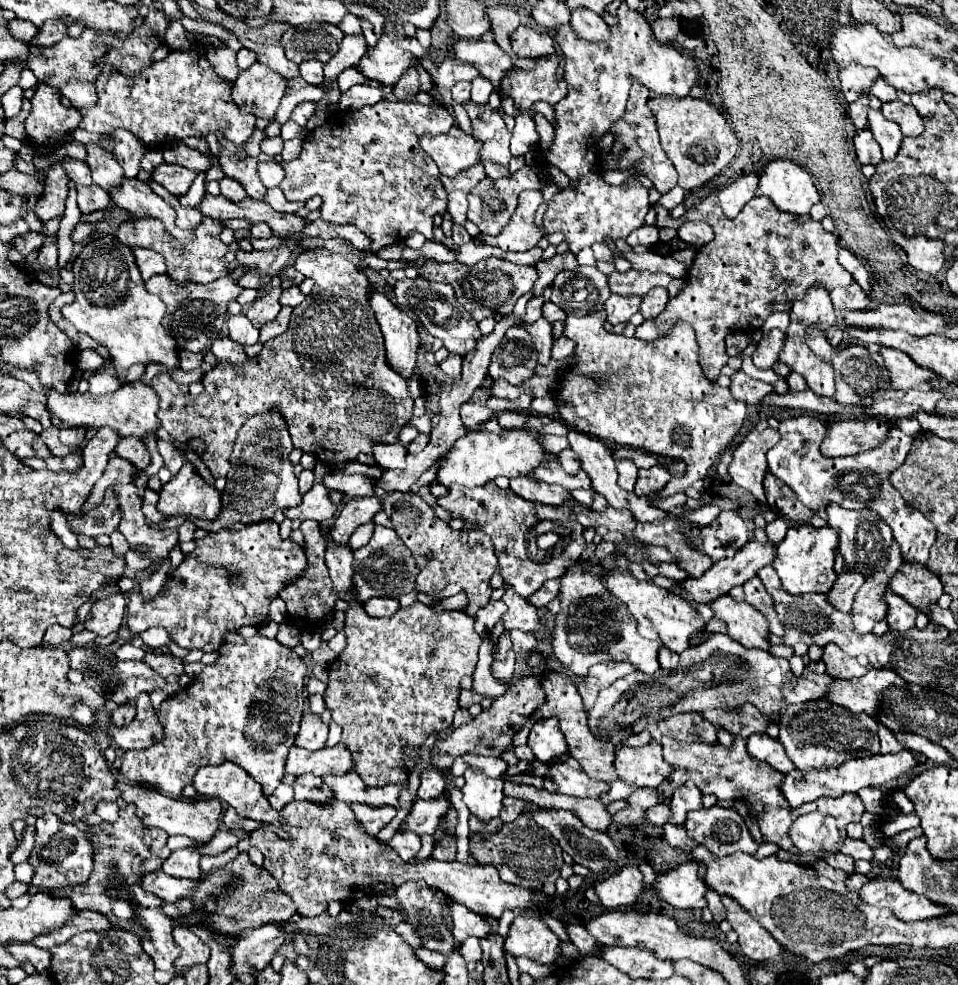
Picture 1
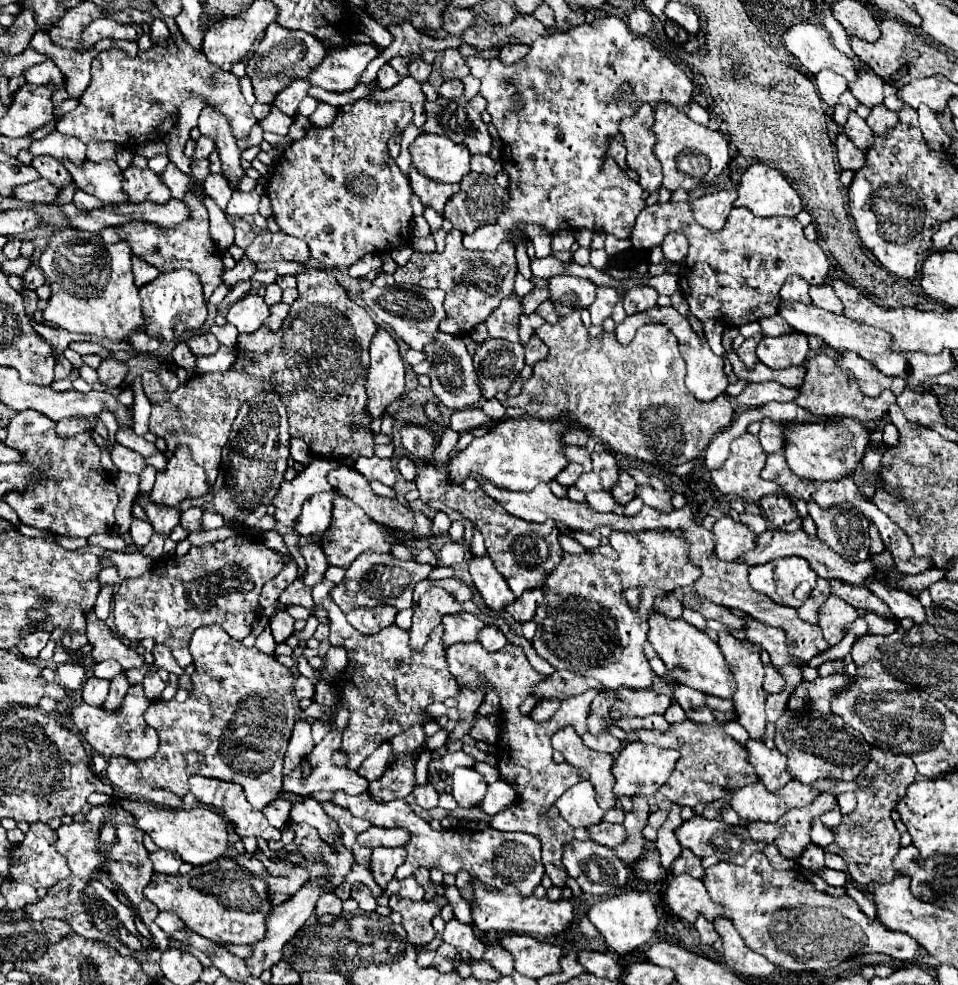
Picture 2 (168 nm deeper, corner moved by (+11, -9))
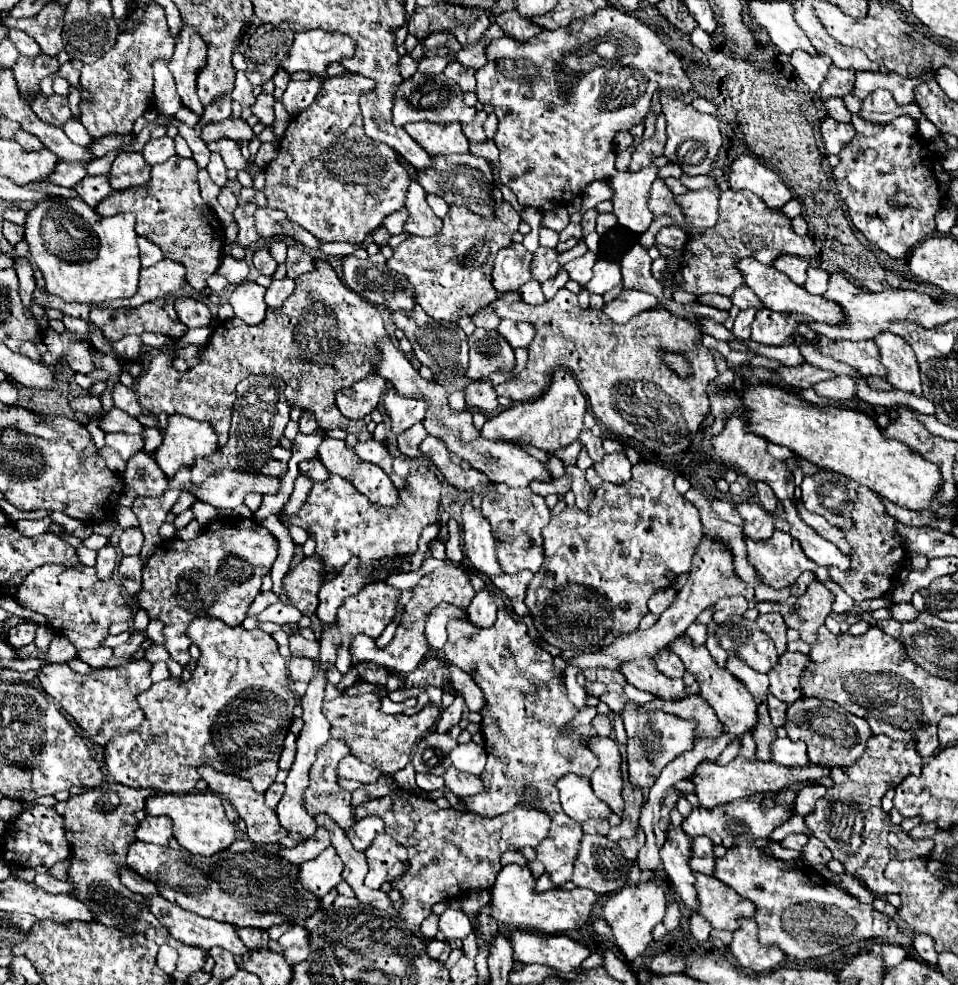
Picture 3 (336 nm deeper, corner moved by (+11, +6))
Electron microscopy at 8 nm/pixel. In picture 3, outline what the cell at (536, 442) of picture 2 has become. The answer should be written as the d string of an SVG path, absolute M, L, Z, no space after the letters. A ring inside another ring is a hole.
M557 370L553 376L555 378L551 380L549 390L541 398L533 402L517 402L509 408L503 408L501 412L497 412L485 422L485 426L481 428L481 436L487 440L495 440L495 442L515 444L519 448L535 446L549 454L577 442L579 432L583 430L583 416L587 410L585 396L577 380L569 372Z

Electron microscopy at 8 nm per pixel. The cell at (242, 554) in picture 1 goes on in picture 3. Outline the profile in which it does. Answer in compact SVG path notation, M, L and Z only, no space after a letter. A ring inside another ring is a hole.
M235 516L217 518L209 526L205 526L203 532L193 540L171 538L159 544L159 548L149 556L147 564L143 566L143 588L135 594L135 602L149 614L151 620L159 618L165 624L165 648L173 660L185 666L191 660L187 652L191 642L183 632L189 626L189 622L197 616L215 616L225 624L241 626L251 602L261 592L261 580L271 570L277 554L279 544L275 536L255 520Z

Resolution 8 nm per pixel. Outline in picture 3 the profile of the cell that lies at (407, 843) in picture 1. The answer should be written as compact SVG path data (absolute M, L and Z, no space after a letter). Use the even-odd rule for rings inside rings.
M379 834L373 844L365 850L369 872L365 884L373 890L381 888L383 882L393 882L403 874L403 862L407 860L407 850L391 836Z

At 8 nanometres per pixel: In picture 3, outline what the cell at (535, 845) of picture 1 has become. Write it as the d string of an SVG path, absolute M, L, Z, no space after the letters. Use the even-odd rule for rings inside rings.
M531 788L525 790L523 806L497 818L483 818L453 808L441 810L433 800L423 800L407 790L395 790L383 798L363 802L353 812L357 818L381 816L387 824L385 832L409 850L411 868L393 880L391 886L401 892L403 906L399 916L413 932L431 914L433 904L447 902L449 896L457 898L461 892L473 888L491 890L501 870L501 856L509 850L519 852L525 846L537 848L547 838L551 824L549 816L535 804L535 792Z

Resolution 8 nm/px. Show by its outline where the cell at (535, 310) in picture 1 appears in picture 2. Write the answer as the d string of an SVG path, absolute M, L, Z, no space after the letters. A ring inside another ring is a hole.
M535 287L523 297L523 313L533 313L545 299L549 299L549 289L547 287Z

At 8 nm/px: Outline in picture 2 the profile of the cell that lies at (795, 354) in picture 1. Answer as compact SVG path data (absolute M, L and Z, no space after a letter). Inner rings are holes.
M795 331L779 337L763 337L757 345L757 357L771 369L785 369L789 365L801 365L809 353L807 335Z

